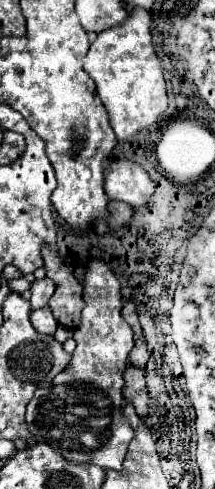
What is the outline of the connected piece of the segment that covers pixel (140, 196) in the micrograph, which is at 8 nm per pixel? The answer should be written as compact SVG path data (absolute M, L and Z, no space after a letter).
M112 159L108 165L104 191L108 199L126 201L132 207L142 207L150 201L154 193L154 183L138 163Z

